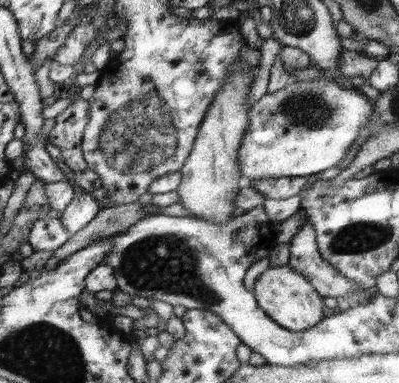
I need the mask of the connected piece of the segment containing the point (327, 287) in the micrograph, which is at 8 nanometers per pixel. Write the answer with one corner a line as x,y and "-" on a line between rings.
309,221
304,222
302,227
298,229
298,233
290,239
289,266
294,271
300,272
323,298
334,297
337,299
338,297
342,297
348,299
353,305
364,305
366,301
370,301
372,296
376,295
376,292
368,293
367,291
363,291
357,283
342,276
333,265
330,265
325,259
322,259
316,244
315,236
316,233
312,224

